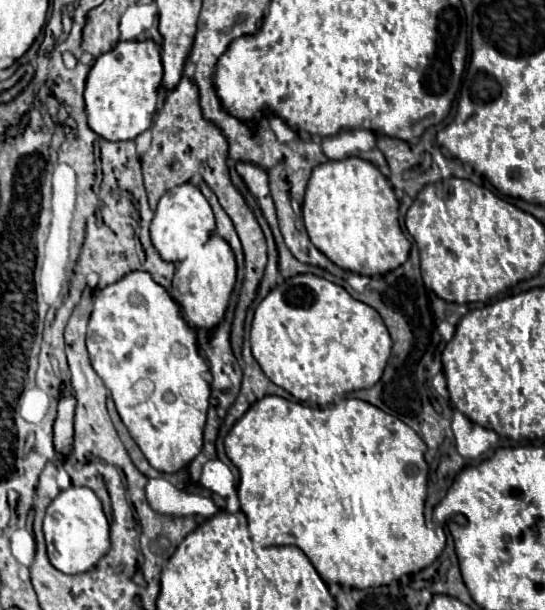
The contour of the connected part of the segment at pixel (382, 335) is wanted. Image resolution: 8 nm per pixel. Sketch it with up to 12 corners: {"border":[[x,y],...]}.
{"border":[[307,273],[259,303],[251,351],[303,403],[373,387],[375,309]]}

